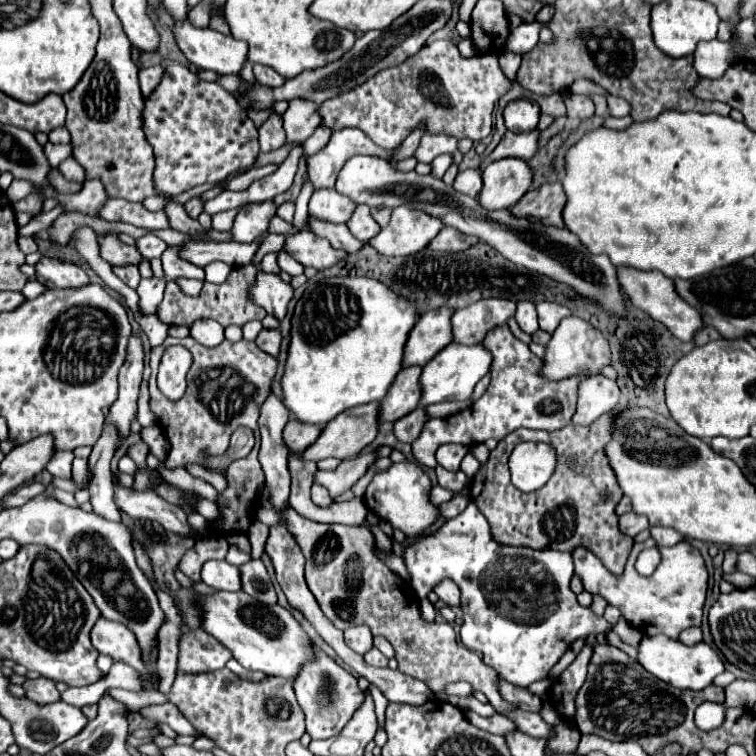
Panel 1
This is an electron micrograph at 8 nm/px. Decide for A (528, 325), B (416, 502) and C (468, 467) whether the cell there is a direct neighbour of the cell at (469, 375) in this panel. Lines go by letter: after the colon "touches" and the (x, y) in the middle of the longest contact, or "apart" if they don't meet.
A: apart
B: apart
C: apart

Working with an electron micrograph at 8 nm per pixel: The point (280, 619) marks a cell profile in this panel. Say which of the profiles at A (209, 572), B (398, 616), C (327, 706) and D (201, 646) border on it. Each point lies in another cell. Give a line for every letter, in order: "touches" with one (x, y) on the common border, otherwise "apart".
A: touches (229, 591)
B: apart
C: touches (305, 664)
D: touches (218, 641)

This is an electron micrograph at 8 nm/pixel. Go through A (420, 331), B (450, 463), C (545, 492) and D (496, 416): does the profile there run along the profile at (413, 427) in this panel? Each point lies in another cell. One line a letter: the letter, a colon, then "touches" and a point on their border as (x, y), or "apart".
A: apart
B: apart
C: apart
D: touches (421, 430)

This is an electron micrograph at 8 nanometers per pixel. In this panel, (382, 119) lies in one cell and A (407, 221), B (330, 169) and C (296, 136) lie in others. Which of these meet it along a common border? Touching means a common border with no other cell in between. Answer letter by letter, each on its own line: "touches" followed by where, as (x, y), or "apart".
A: apart
B: touches (366, 136)
C: touches (319, 115)

